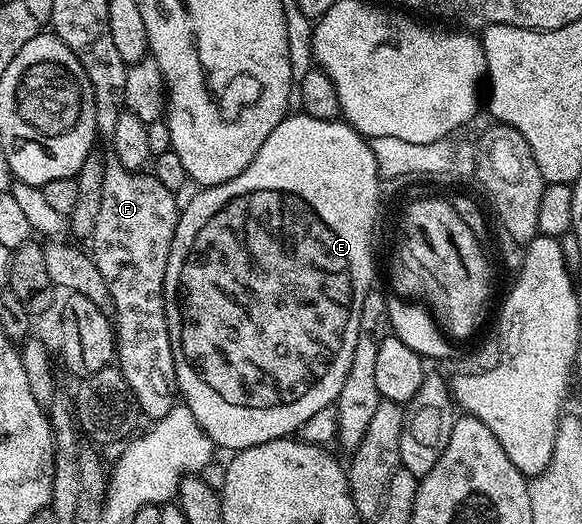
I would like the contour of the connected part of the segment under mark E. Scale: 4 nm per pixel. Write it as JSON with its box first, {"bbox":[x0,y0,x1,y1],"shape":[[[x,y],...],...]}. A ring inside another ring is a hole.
{"bbox":[163,112,381,452],"shape":[[[291,112],[288,113],[286,118],[281,120],[281,124],[277,124],[277,128],[273,128],[273,132],[269,132],[269,136],[261,144],[257,156],[253,156],[249,168],[245,168],[245,172],[241,172],[241,176],[233,176],[233,180],[225,180],[225,184],[202,187],[199,194],[190,201],[189,208],[180,210],[179,223],[175,229],[173,244],[169,248],[169,264],[165,264],[163,307],[165,308],[165,320],[169,328],[169,344],[173,348],[175,385],[178,393],[189,408],[189,412],[193,412],[197,424],[201,424],[203,430],[210,435],[211,441],[215,443],[216,447],[223,449],[224,446],[225,449],[231,450],[230,452],[238,452],[245,448],[260,446],[269,440],[277,440],[278,438],[294,435],[301,428],[301,424],[305,424],[305,420],[309,420],[309,416],[313,416],[321,408],[330,406],[336,401],[345,382],[346,374],[349,372],[350,361],[353,360],[354,345],[357,344],[358,325],[361,322],[361,308],[366,294],[373,290],[371,281],[375,278],[375,258],[371,255],[371,233],[375,230],[375,217],[379,214],[379,185],[381,185],[379,165],[373,156],[371,143],[368,139],[358,134],[353,127],[342,120],[317,120],[313,116],[302,112]]]}

